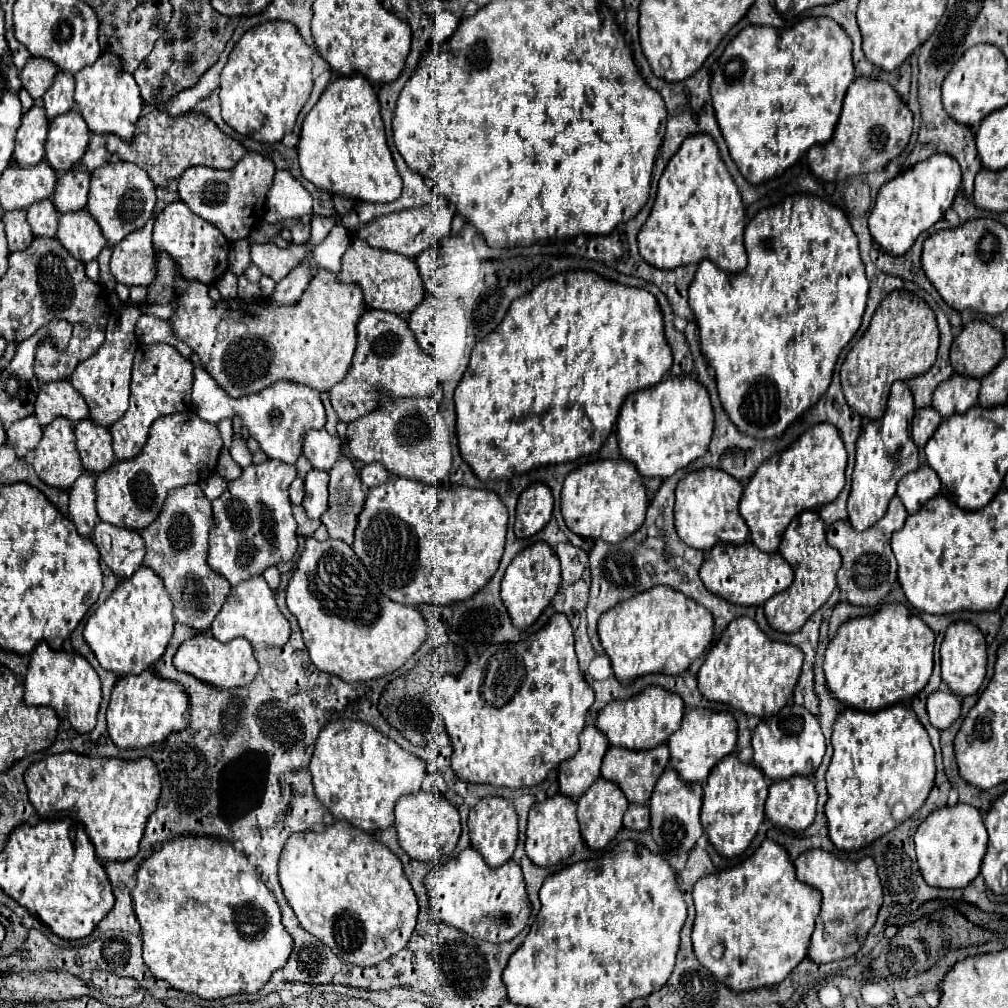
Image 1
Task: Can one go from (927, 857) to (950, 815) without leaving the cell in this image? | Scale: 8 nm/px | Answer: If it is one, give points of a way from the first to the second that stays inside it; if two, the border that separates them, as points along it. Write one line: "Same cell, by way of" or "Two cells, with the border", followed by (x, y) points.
Same cell, by way of (930, 835)

